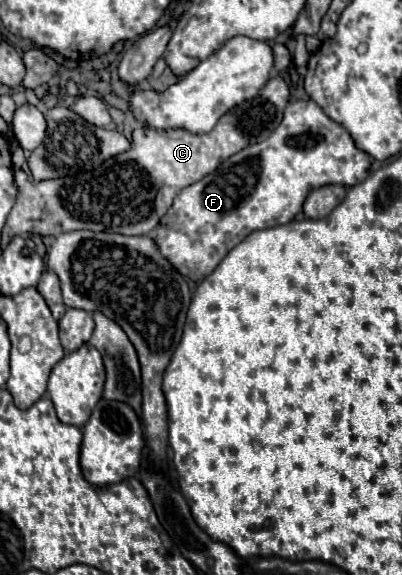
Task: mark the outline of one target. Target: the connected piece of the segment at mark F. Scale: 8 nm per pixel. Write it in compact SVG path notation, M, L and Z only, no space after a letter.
M313 99L291 101L285 109L281 125L269 135L269 139L241 149L239 153L223 161L213 173L185 187L175 197L171 209L155 229L155 241L157 245L161 245L161 253L165 253L165 257L181 275L189 277L191 281L203 281L203 277L207 277L221 263L221 259L249 233L293 221L293 217L301 213L301 205L309 191L325 185L359 185L367 179L369 167L371 157L361 151L349 131L333 121Z

